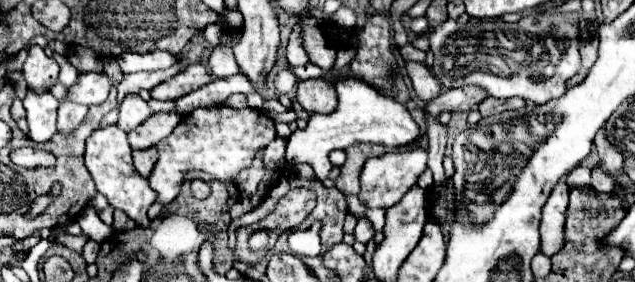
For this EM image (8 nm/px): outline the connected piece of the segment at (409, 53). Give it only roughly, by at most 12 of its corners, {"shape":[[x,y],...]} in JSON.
{"shape":[[413,44],[401,48],[403,60],[425,60],[425,52],[417,50]]}

